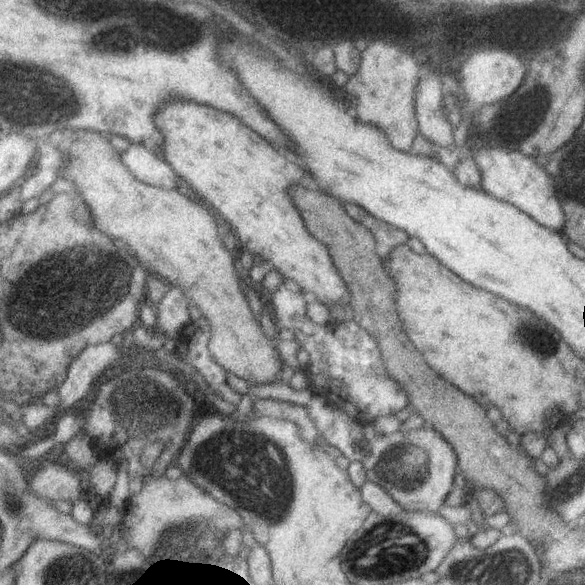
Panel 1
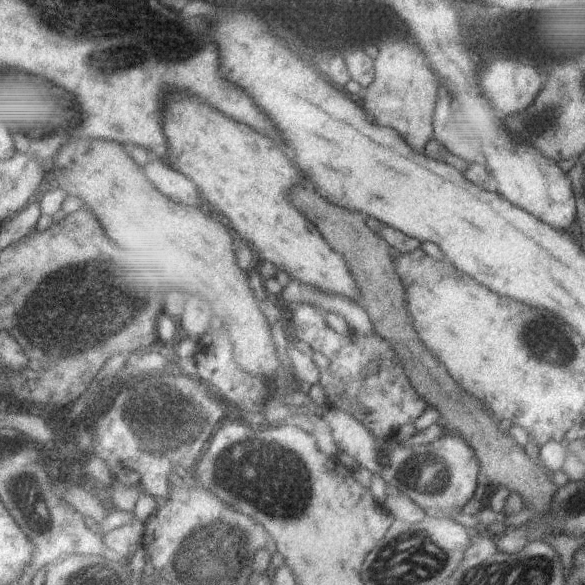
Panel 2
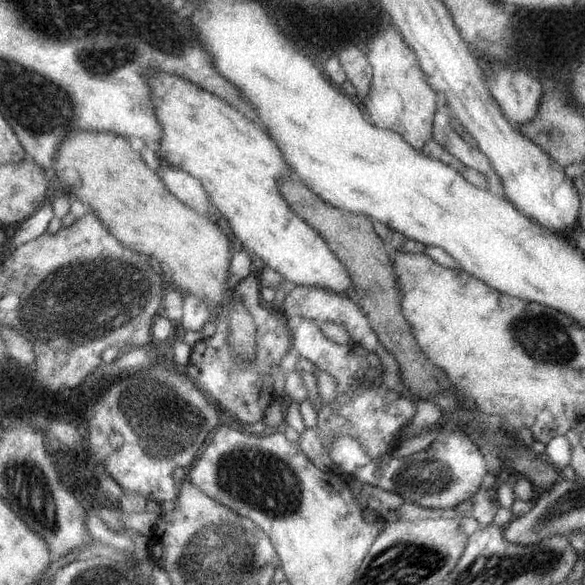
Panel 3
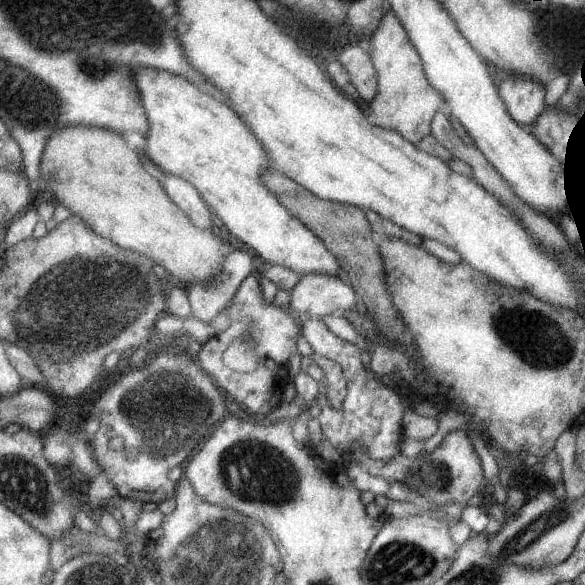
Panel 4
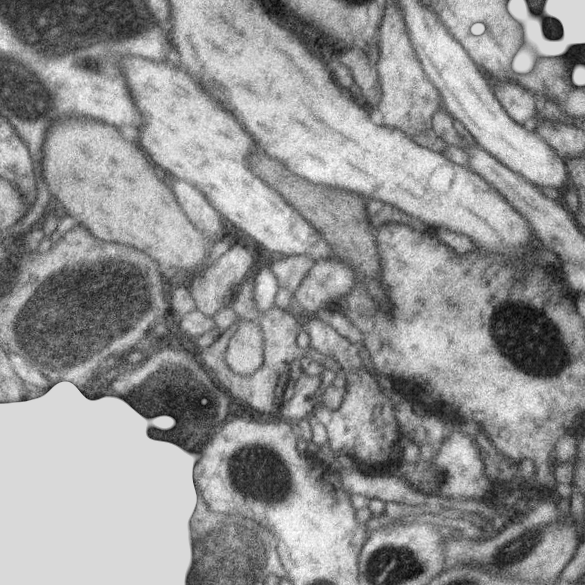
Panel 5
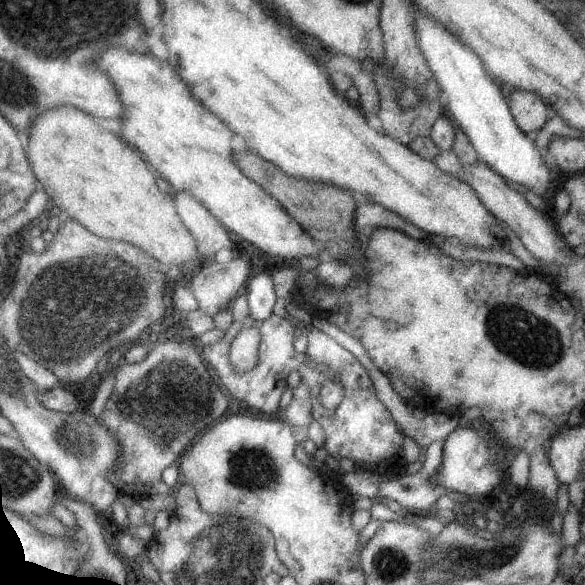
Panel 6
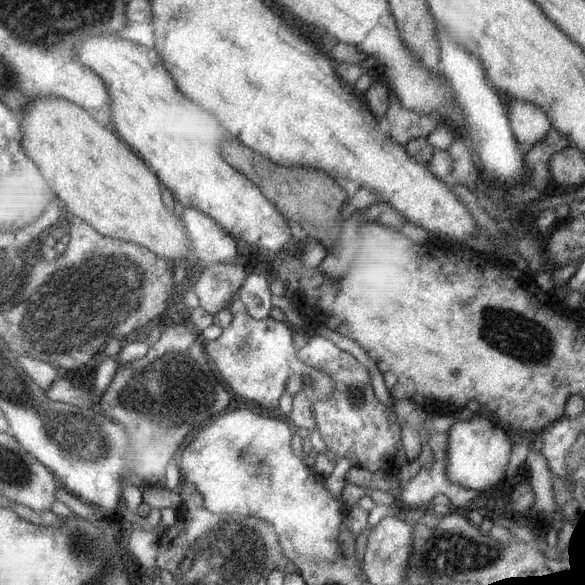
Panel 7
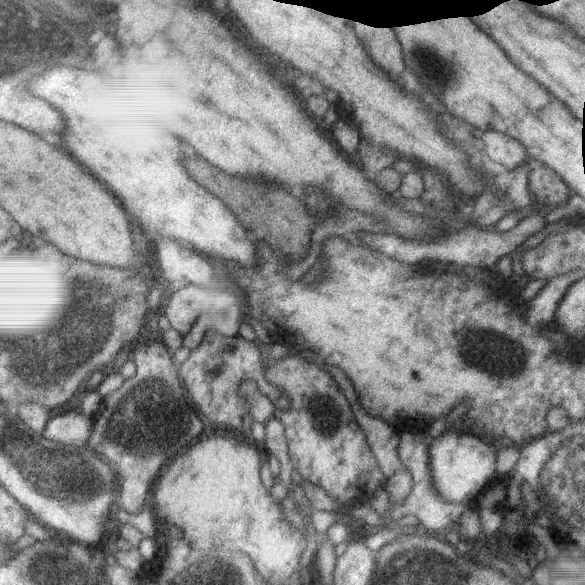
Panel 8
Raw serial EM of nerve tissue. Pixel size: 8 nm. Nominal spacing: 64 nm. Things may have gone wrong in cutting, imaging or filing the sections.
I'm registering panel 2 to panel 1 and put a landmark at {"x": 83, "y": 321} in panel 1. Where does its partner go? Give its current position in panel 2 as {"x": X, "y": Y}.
{"x": 102, "y": 334}

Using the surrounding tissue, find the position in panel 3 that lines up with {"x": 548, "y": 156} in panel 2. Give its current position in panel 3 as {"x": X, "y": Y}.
{"x": 552, "y": 162}

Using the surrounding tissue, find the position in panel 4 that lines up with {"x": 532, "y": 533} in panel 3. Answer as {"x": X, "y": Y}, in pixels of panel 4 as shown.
{"x": 521, "y": 545}

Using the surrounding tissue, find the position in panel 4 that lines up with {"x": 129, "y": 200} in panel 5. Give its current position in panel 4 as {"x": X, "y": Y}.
{"x": 124, "y": 199}

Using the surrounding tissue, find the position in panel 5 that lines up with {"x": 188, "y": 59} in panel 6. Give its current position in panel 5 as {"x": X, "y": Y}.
{"x": 189, "y": 58}

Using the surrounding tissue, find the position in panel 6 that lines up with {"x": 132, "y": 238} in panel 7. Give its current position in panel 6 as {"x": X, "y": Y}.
{"x": 126, "y": 235}

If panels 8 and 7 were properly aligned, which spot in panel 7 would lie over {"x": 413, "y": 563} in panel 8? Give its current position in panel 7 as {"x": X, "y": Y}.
{"x": 439, "y": 541}

